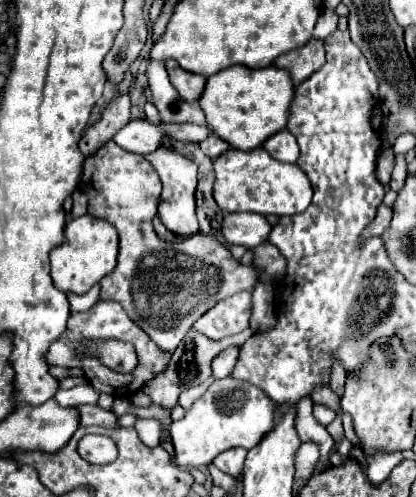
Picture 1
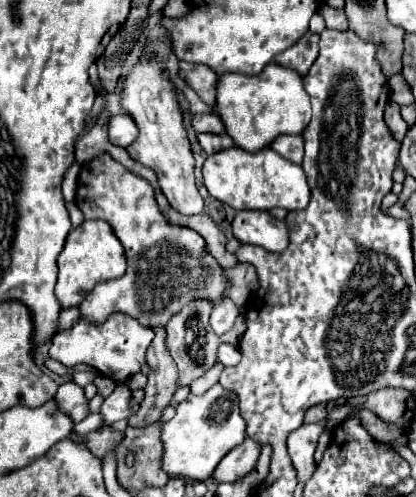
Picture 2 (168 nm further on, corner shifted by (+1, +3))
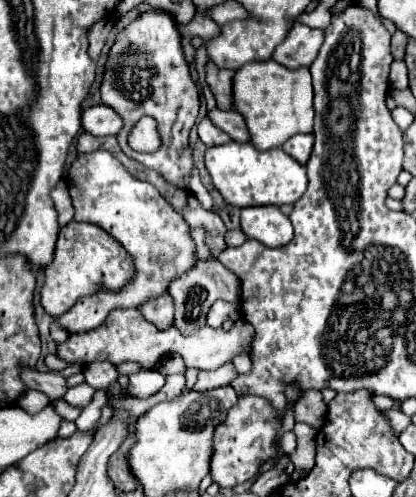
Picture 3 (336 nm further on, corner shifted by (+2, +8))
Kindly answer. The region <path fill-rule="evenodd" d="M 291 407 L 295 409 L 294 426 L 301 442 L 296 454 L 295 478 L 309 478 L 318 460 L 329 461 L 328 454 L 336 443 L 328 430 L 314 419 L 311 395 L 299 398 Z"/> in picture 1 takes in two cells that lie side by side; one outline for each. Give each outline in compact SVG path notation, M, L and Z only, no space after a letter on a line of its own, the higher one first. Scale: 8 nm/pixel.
M311 395L299 398L296 404L291 407L295 409L294 426L300 442L317 442L321 452L319 460L328 462L328 454L336 443L332 436L328 434L328 430L314 419Z
M303 442L296 454L295 478L309 478L313 475L316 462L321 456L320 446L317 442Z

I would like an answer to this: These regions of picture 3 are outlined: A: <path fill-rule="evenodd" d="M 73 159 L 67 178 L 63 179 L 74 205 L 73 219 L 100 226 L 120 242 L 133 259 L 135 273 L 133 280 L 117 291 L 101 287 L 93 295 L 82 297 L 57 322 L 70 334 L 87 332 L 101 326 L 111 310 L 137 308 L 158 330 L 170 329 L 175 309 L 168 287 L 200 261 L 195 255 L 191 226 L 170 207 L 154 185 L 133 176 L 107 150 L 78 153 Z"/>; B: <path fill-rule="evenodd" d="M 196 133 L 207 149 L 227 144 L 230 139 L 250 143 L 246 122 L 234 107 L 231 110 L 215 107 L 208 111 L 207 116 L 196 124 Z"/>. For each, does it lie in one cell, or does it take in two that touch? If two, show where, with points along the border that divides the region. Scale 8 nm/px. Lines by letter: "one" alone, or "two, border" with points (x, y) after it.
A: two, border (166, 292), (163, 292), (155, 299), (147, 300), (140, 308)
B: two, border (208, 116), (216, 126), (231, 138)

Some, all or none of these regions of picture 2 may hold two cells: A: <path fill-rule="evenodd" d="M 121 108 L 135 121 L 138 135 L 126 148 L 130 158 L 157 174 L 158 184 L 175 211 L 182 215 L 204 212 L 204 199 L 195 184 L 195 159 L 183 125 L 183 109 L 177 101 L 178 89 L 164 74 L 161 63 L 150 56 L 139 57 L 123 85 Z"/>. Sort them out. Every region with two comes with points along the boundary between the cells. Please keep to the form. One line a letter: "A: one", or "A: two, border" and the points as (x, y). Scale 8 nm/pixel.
A: one

